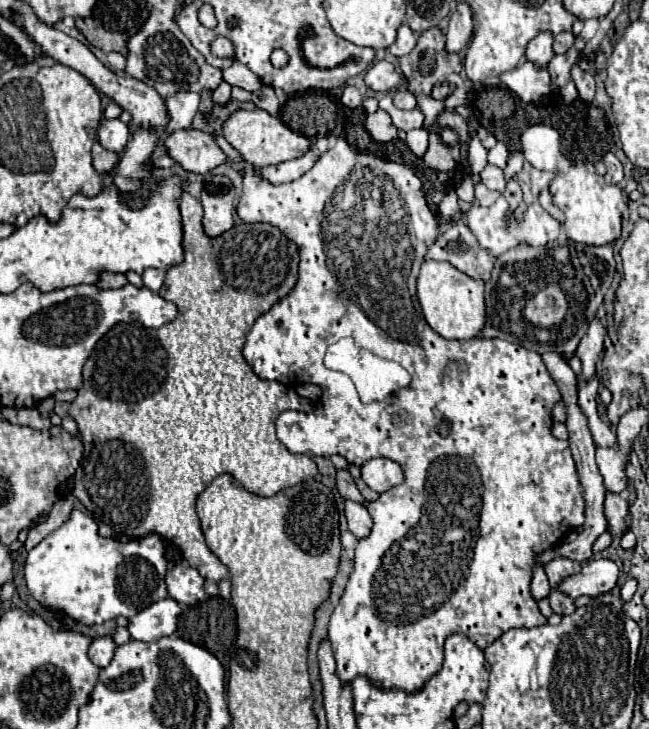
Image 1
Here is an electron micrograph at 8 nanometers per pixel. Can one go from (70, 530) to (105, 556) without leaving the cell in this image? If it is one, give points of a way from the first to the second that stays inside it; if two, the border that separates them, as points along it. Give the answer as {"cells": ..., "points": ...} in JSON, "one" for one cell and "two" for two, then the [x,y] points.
{"cells":"one","points":[[91,556]]}

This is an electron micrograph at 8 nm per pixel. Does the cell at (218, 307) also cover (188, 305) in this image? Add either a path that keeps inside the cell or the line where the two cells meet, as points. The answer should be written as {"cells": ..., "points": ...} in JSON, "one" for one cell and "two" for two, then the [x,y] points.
{"cells":"one","points":[[217,306]]}

